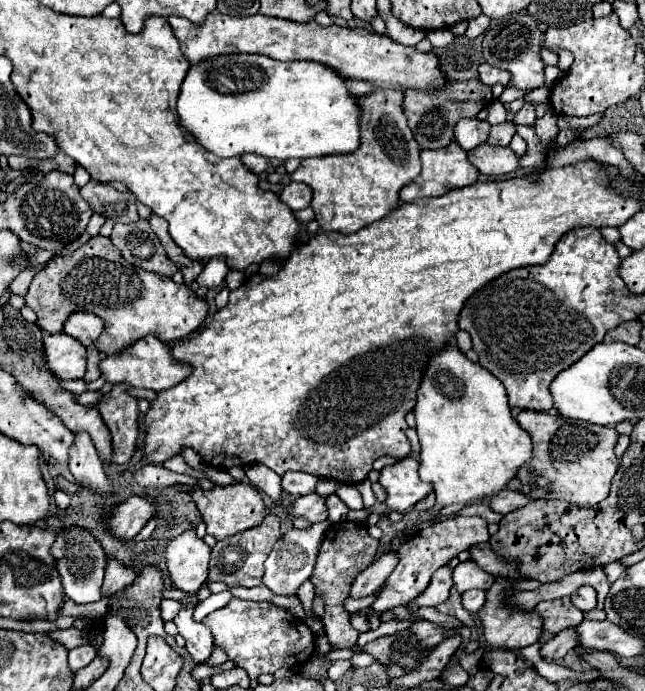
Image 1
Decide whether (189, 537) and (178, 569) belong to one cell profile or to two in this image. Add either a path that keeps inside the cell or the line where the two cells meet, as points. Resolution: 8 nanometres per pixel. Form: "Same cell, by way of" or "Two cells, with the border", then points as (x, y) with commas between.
Same cell, by way of (173, 567)

